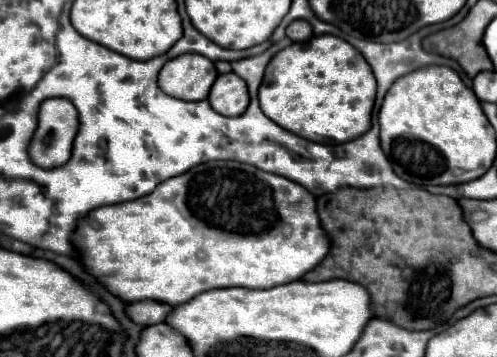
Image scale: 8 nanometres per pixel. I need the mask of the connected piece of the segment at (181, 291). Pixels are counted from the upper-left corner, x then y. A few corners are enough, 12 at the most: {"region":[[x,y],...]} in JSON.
{"region":[[217,160],[81,216],[123,302],[299,280],[315,196]]}

